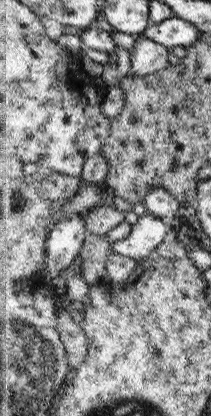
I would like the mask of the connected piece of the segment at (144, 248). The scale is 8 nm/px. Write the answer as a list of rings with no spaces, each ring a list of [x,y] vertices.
[[[148,212],[139,217],[138,223],[133,226],[131,234],[126,239],[112,244],[113,252],[139,262],[151,255],[159,245],[163,244],[165,236],[176,229],[175,221]]]

